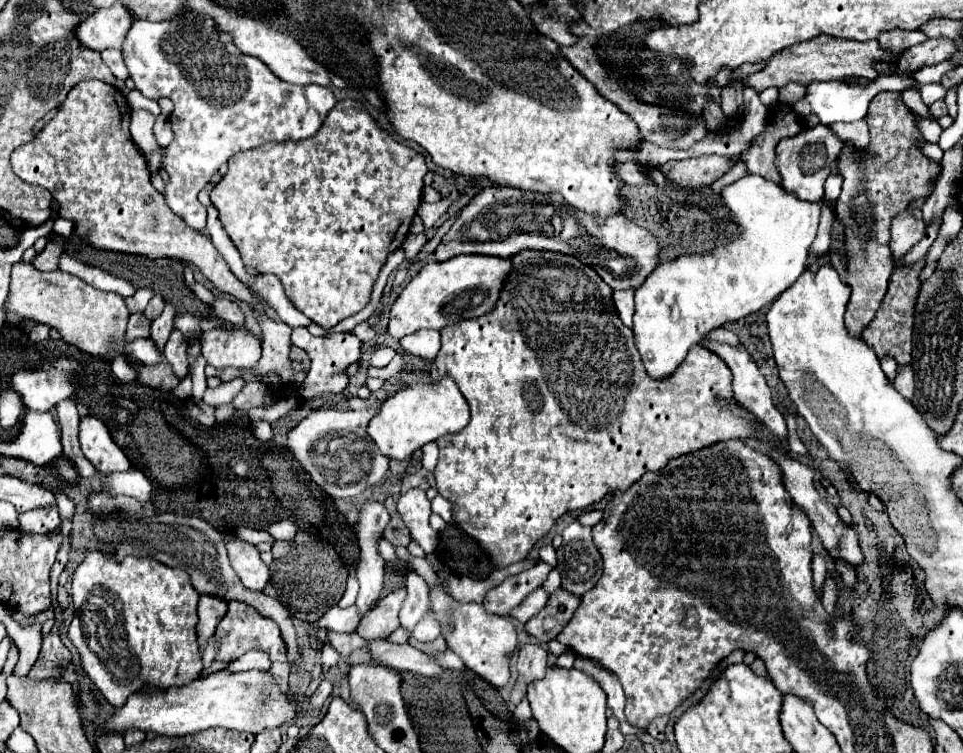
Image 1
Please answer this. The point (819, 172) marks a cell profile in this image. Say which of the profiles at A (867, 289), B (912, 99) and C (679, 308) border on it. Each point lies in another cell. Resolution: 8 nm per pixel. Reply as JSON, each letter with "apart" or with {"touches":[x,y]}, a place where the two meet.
{"A":{"touches":[841,152]},"B":"apart","C":{"touches":[798,195]}}

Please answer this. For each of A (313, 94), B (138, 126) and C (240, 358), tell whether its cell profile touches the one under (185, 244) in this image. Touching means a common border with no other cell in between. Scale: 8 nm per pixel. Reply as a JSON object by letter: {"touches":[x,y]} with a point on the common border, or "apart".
{"A":{"touches":[178,215]},"B":{"touches":[131,135]},"C":{"touches":[238,368]}}

